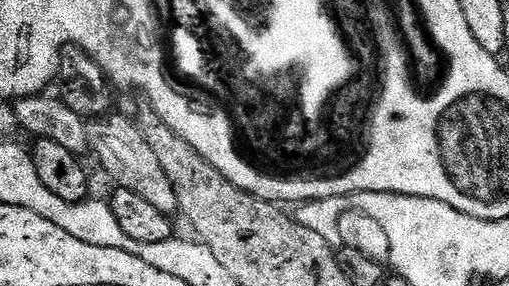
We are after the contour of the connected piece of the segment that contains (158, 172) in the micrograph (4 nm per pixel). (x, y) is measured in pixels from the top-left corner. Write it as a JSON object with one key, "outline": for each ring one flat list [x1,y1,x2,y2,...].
{"outline":[[110,114,88,121,92,155,97,155,98,162,113,175,118,189,139,194,139,198,147,198,151,206,163,210,165,216,172,217,177,212,177,199,171,186,171,178,167,178,159,158,155,158,151,146,147,146,147,138,143,138,140,127,134,121,132,124,127,117,117,115]]}

